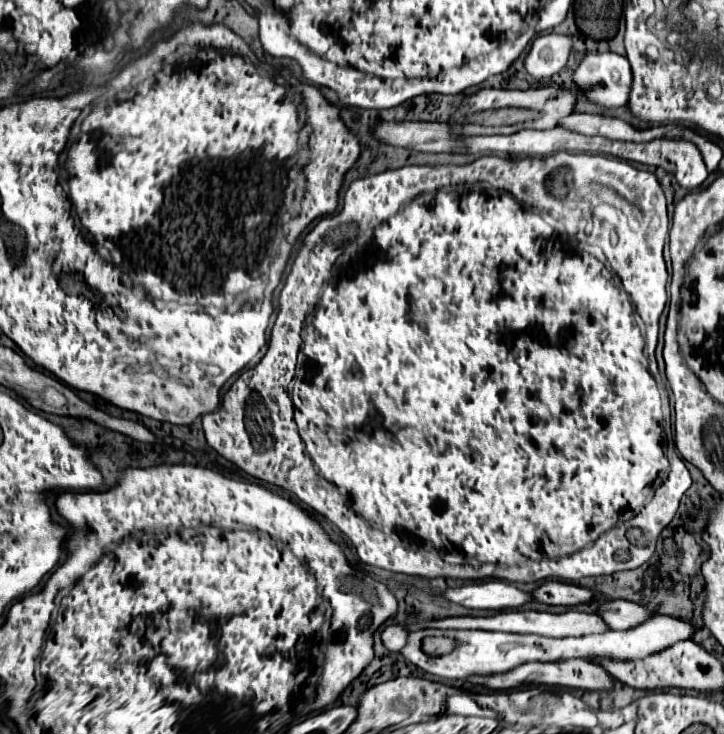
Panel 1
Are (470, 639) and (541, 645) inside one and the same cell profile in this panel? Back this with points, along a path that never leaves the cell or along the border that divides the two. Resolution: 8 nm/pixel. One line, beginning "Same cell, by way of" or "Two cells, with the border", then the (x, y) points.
Same cell, by way of (506, 639)

